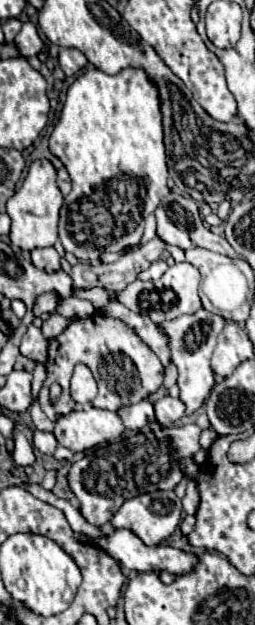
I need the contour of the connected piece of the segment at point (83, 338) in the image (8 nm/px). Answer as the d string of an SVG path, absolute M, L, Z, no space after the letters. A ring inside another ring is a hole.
M95 313L91 317L73 321L59 337L49 341L49 359L45 363L47 381L39 393L39 403L51 421L57 421L61 415L73 409L81 409L81 405L77 405L69 395L69 379L77 363L87 365L97 379L99 395L93 399L91 405L99 409L117 411L121 405L139 403L163 385L163 365L159 363L157 355L139 339L139 335L135 335L135 331L127 327L127 323L123 323L121 319ZM51 383L59 383L63 389L61 397L55 403L49 401Z

